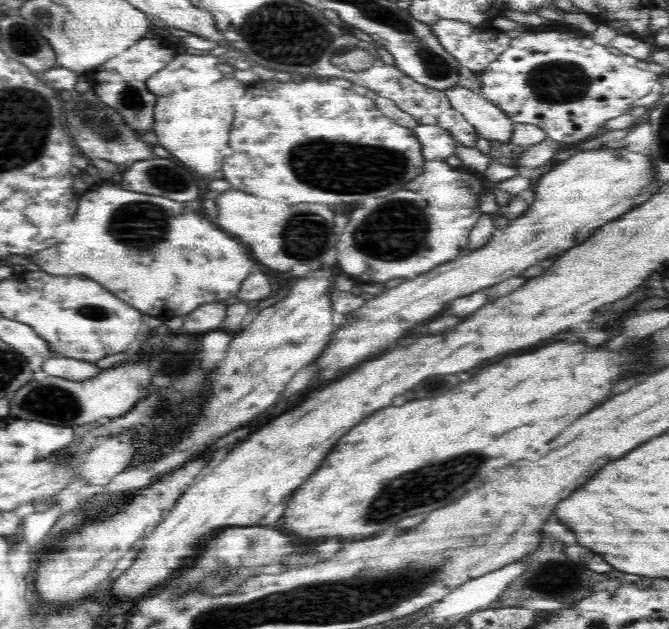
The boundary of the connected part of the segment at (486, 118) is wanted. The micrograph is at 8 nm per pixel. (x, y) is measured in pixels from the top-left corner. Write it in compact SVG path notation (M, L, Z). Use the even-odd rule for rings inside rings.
M456 85L447 88L445 93L452 106L464 115L482 138L509 144L514 122L495 104L488 102L481 92Z

